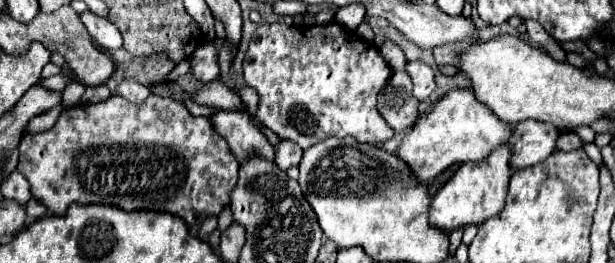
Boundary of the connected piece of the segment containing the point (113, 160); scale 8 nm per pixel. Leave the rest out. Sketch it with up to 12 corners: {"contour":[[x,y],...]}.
{"contour":[[150,95],[66,109],[18,171],[72,203],[200,227],[238,161],[208,117]]}

